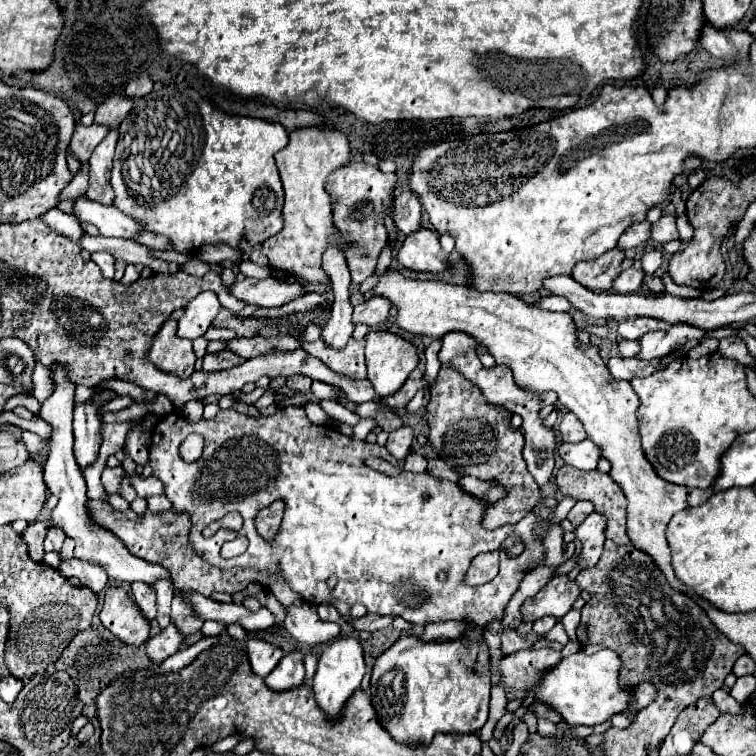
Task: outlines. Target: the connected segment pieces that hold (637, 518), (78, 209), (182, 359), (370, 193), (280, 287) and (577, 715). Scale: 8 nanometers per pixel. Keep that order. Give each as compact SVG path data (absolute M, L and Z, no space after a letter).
M391 268L379 276L379 282L371 292L387 298L399 310L399 328L429 338L441 338L447 332L465 332L495 358L495 364L513 370L517 386L531 392L553 390L559 402L583 422L587 438L599 446L601 458L611 462L609 476L619 484L627 498L629 538L637 548L653 556L675 590L685 592L671 568L665 528L675 512L701 506L713 490L675 486L653 472L653 466L645 460L641 436L637 432L637 394L629 380L617 380L611 376L605 360L599 356L599 346L583 346L579 342L579 328L569 312L549 312L505 292L477 292L467 286L445 284L443 280L413 280Z
M79 196L73 202L73 214L87 224L93 224L101 236L117 236L117 238L135 238L139 230L143 230L139 224L133 224L129 216L119 212L113 206L97 204L95 200L89 200L87 196Z
M167 320L161 326L147 352L147 360L161 372L175 374L179 378L189 378L195 366L191 340L175 336L175 330L177 330L177 320Z
M351 162L345 168L339 168L337 172L331 174L331 178L327 180L327 188L335 204L333 206L335 224L337 228L341 228L341 232L347 232L353 240L353 248L349 250L347 256L353 284L361 284L365 278L373 274L377 256L389 240L385 218L389 216L391 198L397 188L397 174L385 174L379 168L369 166L365 162Z
M243 278L231 284L227 290L231 296L257 306L283 306L307 292L299 284L287 284L285 280L275 280L275 278L265 278L265 280Z
M599 650L591 656L587 656L585 652L577 652L563 658L555 668L543 672L539 682L533 688L525 690L525 696L533 694L535 702L543 702L559 712L561 718L571 726L595 726L605 722L613 714L623 712L631 702L631 690L621 690L617 672L619 658L613 650Z

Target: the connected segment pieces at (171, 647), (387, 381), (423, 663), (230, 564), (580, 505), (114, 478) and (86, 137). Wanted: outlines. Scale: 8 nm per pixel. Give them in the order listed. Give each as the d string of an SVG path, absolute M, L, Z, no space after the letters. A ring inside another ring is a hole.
M171 624L169 628L161 630L157 636L147 640L147 644L145 644L147 658L155 664L161 664L165 658L169 658L171 654L175 654L179 650L181 642L183 642L181 632L177 632L177 628Z
M369 332L365 342L369 382L379 398L387 398L417 368L417 350L411 342L391 332Z
M403 636L377 658L369 696L379 724L395 742L427 746L435 732L479 732L489 716L489 688L485 642L421 642L415 636Z
M287 406L275 412L273 416L249 418L235 410L219 410L219 414L211 420L187 422L179 414L167 414L159 418L159 422L151 430L151 468L153 476L159 478L165 486L165 496L171 500L173 510L181 514L189 514L191 530L189 542L193 550L205 558L215 568L225 572L237 568L255 568L265 570L269 574L281 572L293 592L301 594L311 604L335 604L345 602L353 606L355 602L363 604L367 612L379 616L401 616L413 624L423 626L425 622L439 620L465 620L471 624L487 626L491 620L501 620L511 594L519 588L519 582L529 572L541 564L543 544L533 536L533 526L541 522L535 514L527 514L515 528L497 528L483 530L479 520L487 508L479 500L465 496L455 482L435 480L431 474L413 474L403 468L403 460L393 460L389 452L379 444L369 444L365 440L355 440L337 430L333 424L317 426L313 424L301 406ZM189 434L201 434L205 440L203 454L197 462L185 462L179 454L179 446ZM369 456L389 460L393 466L399 466L401 472L397 476L385 476L365 464ZM275 500L285 502L285 514L279 532L273 540L265 540L257 534L253 526L253 518L259 510L269 506ZM237 510L243 516L243 528L239 532L221 528L211 538L203 538L201 530L213 522L223 518L227 512ZM509 534L517 534L523 542L525 550L519 556L509 556L503 548L503 542ZM237 536L245 536L249 540L247 552L237 558L225 560L219 550L225 540L233 540ZM499 550L501 568L499 574L477 588L465 586L463 576L471 564L471 560L481 552ZM445 570L449 574L447 582L439 582L437 574ZM329 576L337 576L337 584L329 586Z
M577 502L577 504L571 508L567 520L569 520L573 526L579 526L579 522L583 522L585 516L589 516L591 512L593 512L593 504L589 504L589 502Z
M119 466L119 468L105 468L103 470L103 486L109 494L121 494L121 484L123 484L123 476L125 476L125 470Z
M77 124L75 126L75 132L73 132L73 138L71 138L71 152L73 156L83 164L89 160L89 156L93 154L95 146L103 140L103 136L107 134L109 130L107 128L101 128L99 124L91 124L91 126L83 126L83 124Z

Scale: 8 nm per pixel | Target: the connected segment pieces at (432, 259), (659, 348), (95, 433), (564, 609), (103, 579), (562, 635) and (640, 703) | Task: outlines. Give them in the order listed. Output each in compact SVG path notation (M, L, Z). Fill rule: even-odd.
M427 226L405 236L397 250L397 260L417 272L441 272L447 268L447 256L441 252L439 236Z
M673 324L665 332L649 332L637 340L639 344L639 360L653 360L663 358L671 354L673 350L679 350L687 340L703 340L705 330L685 326L685 324Z
M77 386L75 390L75 410L73 410L73 434L75 434L75 460L81 470L91 466L99 456L101 446L101 416L97 408L85 404L93 396L93 388Z
M555 576L533 598L523 602L521 616L523 620L529 622L535 622L537 618L543 618L547 614L561 618L571 610L577 596L579 596L579 588L575 580L569 580L567 576Z
M67 560L59 566L59 572L65 576L75 576L79 578L83 586L89 587L95 594L101 594L103 588L107 586L107 576L105 570L100 566L93 564L85 564L83 560Z
M557 622L556 625L545 636L540 636L540 639L546 639L553 642L559 642L566 645L569 641L568 635L561 622Z
M643 682L643 684L639 684L639 688L635 688L633 690L635 694L633 694L633 706L635 706L635 712L639 712L639 710L643 710L645 706L649 706L653 700L655 700L655 690L653 690L653 684L649 684L649 682Z

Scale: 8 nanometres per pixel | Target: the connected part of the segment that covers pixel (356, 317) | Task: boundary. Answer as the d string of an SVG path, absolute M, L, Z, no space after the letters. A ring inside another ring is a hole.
M371 298L371 300L367 300L363 304L357 304L353 308L353 324L365 324L365 326L373 328L381 320L385 320L389 310L391 310L391 304L387 300Z

